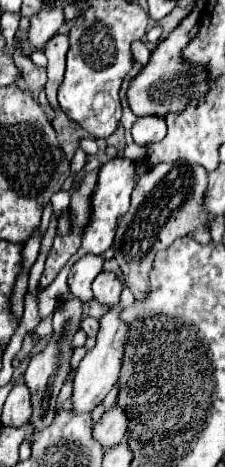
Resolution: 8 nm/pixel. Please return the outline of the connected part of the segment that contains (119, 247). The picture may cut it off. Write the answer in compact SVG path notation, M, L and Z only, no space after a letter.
M176 161L154 165L134 187L132 203L128 213L120 219L116 237L114 237L114 257L122 269L124 281L128 287L150 287L150 271L154 255L174 239L188 235L206 221L202 209L202 195L206 189L208 171L202 165Z

